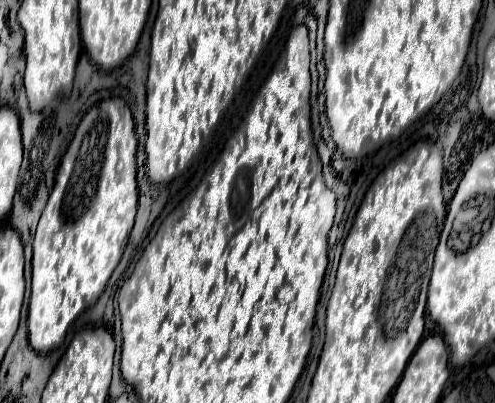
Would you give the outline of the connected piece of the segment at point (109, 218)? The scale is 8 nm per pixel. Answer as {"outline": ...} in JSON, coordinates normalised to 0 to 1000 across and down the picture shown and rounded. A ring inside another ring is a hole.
{"outline":[[[216,246],[184,266],[152,320],[152,335],[119,404],[107,474],[83,529],[67,593],[67,697],[55,811],[59,856],[79,876],[95,876],[127,851],[135,811],[168,767],[200,742],[253,623],[253,593],[261,593],[277,529],[273,370],[277,340],[269,290],[248,246]]]}

